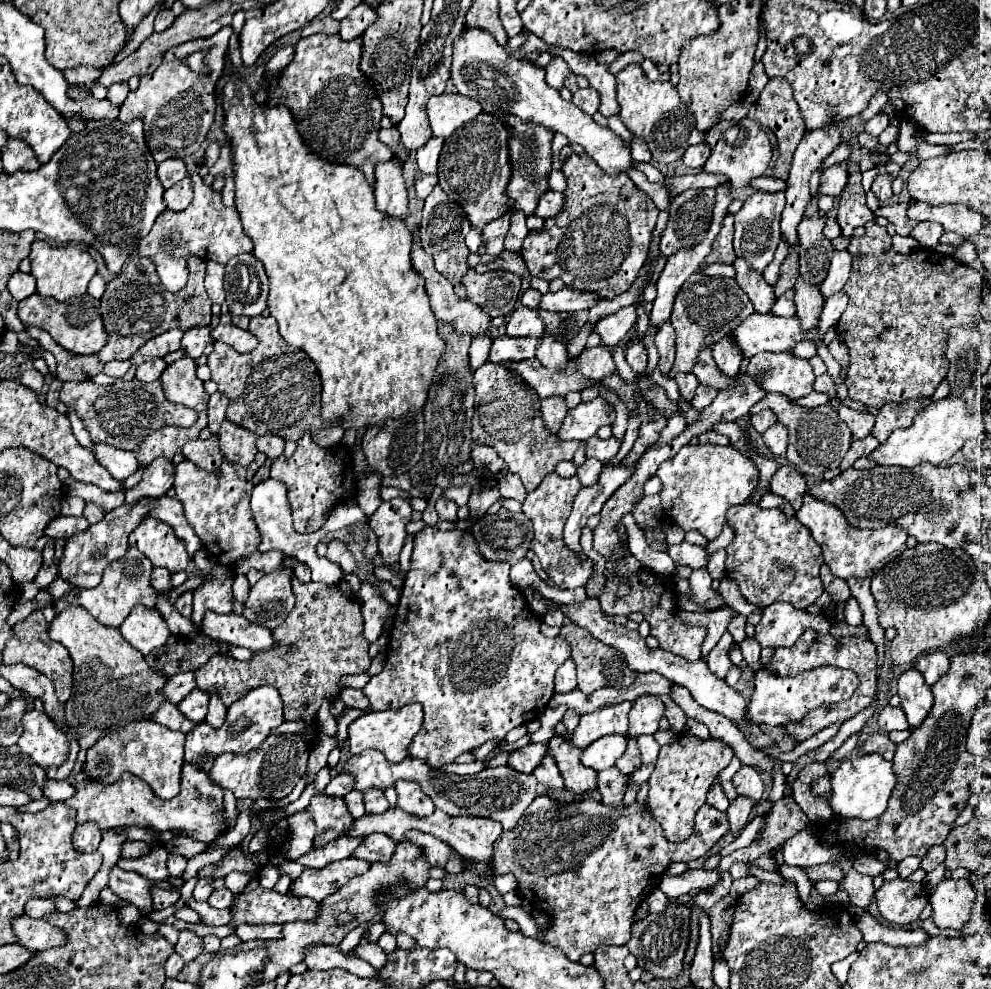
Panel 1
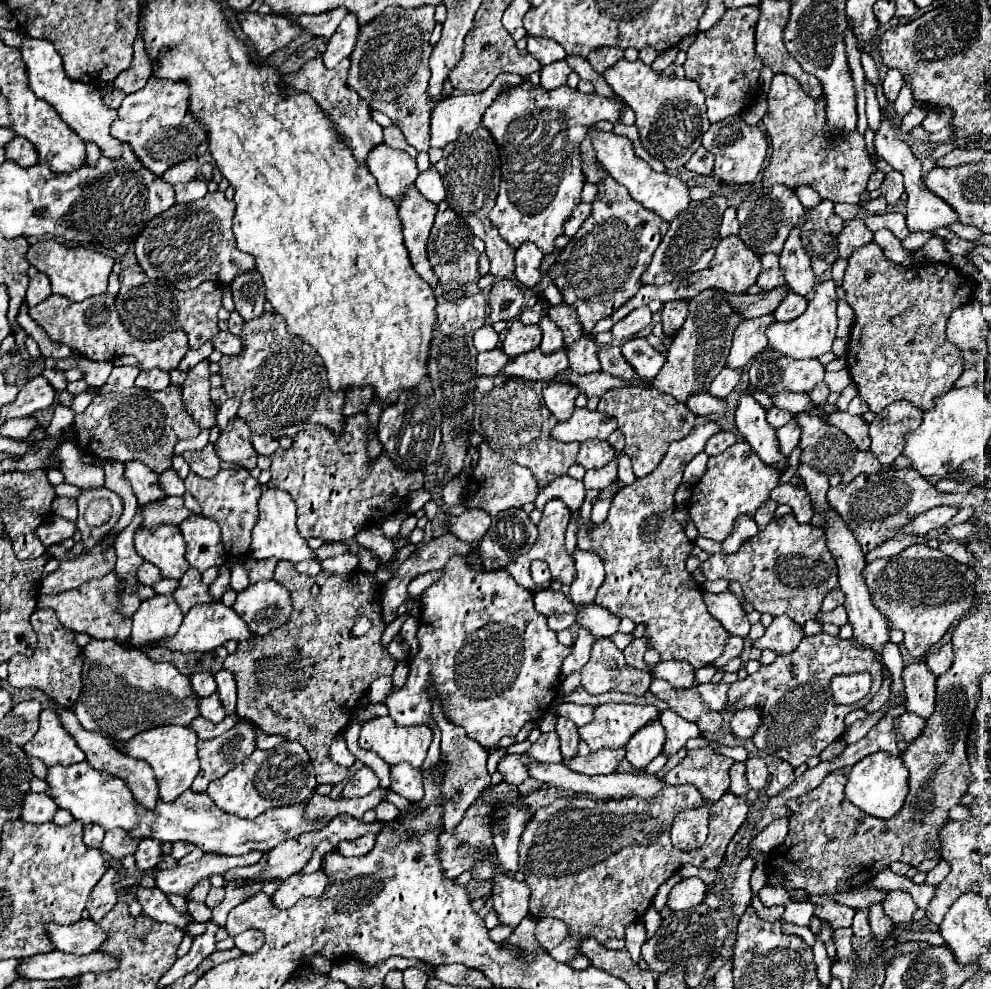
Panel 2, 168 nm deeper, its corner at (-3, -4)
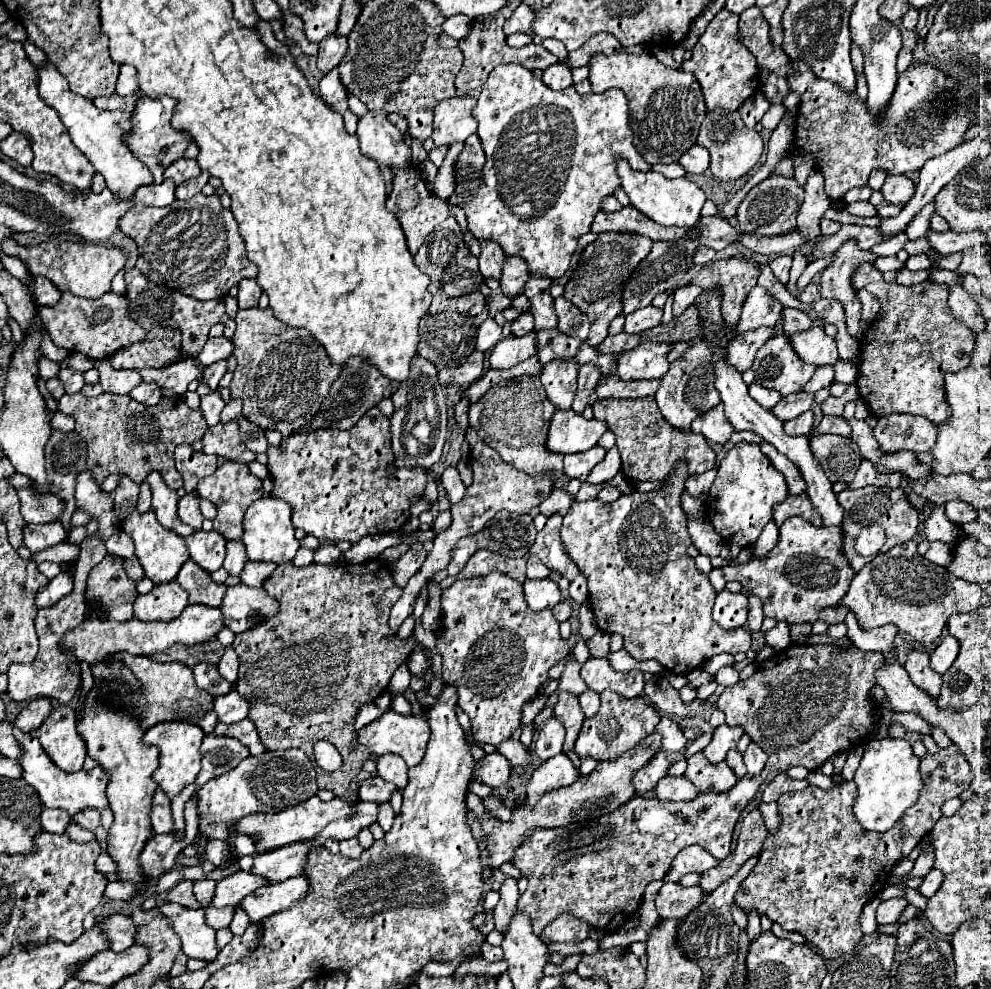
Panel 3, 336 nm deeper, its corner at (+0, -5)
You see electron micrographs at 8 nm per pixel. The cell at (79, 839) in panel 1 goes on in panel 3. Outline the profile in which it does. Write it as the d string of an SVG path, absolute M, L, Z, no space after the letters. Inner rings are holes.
M83 809L81 813L73 815L73 821L75 821L77 825L81 825L83 829L95 833L95 829L101 825L101 815L99 815L99 811L95 811L95 809Z

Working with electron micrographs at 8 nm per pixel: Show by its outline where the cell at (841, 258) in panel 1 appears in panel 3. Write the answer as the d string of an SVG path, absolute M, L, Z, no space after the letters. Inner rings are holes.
M813 321L813 325L807 331L789 335L789 343L799 355L799 359L805 363L833 365L839 359L835 339L825 335L821 321Z

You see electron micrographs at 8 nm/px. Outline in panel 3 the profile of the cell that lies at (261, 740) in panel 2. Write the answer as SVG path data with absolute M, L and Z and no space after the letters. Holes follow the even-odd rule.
M245 719L245 721L239 721L239 723L233 723L233 725L225 725L225 723L217 723L213 735L229 735L229 737L235 737L239 739L249 751L251 755L259 755L265 751L259 735L257 735L257 729L253 725L253 721Z

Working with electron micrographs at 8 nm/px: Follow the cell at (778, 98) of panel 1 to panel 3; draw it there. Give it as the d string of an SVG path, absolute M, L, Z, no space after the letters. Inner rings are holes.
M801 61L793 63L795 75L789 77L789 91L799 95L799 105L797 105L797 127L793 133L793 143L791 149L787 151L785 157L775 165L771 175L785 175L793 177L795 175L795 157L809 153L815 161L815 169L821 171L825 179L825 193L831 201L841 201L843 195L853 189L853 187L863 187L867 185L867 177L873 169L887 171L889 175L903 175L915 169L921 169L927 159L933 159L953 147L957 147L963 141L963 135L967 127L973 123L973 115L965 109L955 109L951 95L941 95L943 91L949 91L955 87L955 79L947 79L945 73L931 65L909 65L909 69L899 75L897 89L893 93L893 99L889 103L889 109L881 115L881 119L871 117L867 111L867 105L857 99L857 95L845 93L839 85L815 77L815 73Z

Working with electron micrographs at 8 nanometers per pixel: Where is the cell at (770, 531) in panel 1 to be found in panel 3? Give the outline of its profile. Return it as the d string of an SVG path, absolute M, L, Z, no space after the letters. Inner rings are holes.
M791 517L789 521L785 521L785 525L779 527L779 541L777 541L775 549L771 549L765 557L751 557L747 563L723 565L721 571L723 571L725 581L727 579L739 581L745 589L751 591L751 595L755 595L763 601L765 617L773 617L777 621L787 621L789 625L805 625L809 621L817 621L819 609L837 605L849 589L849 583L851 583L855 571L847 565L839 547L841 547L839 529L815 527L801 517Z

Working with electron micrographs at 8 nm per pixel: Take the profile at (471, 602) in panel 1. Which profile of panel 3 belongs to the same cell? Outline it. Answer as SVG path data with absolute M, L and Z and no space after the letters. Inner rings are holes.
M499 571L487 577L453 581L453 585L441 593L441 617L443 629L437 633L435 643L443 657L441 679L445 685L453 685L457 689L457 705L469 715L473 737L479 743L499 745L521 727L523 705L539 695L539 687L549 677L549 669L571 653L571 643L559 637L559 623L551 611L531 611L525 601L523 587Z

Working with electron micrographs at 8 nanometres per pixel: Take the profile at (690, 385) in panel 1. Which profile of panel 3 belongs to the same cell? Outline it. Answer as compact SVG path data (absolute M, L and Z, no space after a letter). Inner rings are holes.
M715 405L713 409L709 409L709 413L703 413L699 417L701 427L693 427L693 431L701 433L705 439L715 441L715 443L727 443L727 439L733 435L733 427L729 425L729 421L723 415L723 405Z

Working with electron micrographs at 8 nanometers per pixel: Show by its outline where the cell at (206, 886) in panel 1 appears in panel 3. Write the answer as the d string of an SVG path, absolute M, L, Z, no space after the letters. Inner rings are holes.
M183 879L179 881L169 893L167 893L167 901L189 907L189 909L201 909L201 903L193 897L193 881Z

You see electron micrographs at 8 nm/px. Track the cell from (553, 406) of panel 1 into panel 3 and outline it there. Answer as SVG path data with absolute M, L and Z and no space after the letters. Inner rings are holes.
M551 361L543 367L541 383L545 385L549 401L557 409L571 409L577 393L577 371L579 365L575 361Z

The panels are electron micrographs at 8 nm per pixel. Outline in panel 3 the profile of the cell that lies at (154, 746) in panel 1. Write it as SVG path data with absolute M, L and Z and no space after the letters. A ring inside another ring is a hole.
M167 721L167 723L157 723L155 727L147 729L143 735L143 741L147 745L155 745L159 747L159 767L153 773L153 779L159 783L159 787L165 791L165 795L169 799L173 799L175 795L179 795L183 791L183 787L187 787L189 783L195 781L199 769L201 769L201 741L203 741L205 733L191 723L183 723L183 721Z

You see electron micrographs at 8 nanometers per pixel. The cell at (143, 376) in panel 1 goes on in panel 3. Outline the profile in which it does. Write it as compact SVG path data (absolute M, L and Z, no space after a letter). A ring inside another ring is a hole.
M143 381L141 385L137 385L131 393L129 393L135 401L141 401L145 405L155 405L161 399L161 389L157 389L157 385Z

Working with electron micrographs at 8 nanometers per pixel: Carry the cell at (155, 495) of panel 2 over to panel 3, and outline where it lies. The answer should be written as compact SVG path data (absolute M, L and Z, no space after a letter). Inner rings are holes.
M149 473L145 477L145 483L151 487L151 495L153 495L153 511L157 515L157 521L167 527L167 529L173 529L175 533L179 533L181 537L187 537L191 535L195 529L181 523L177 519L177 493L173 489L169 489L163 481L163 477L159 473Z

